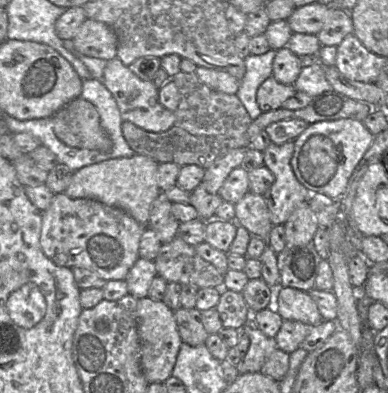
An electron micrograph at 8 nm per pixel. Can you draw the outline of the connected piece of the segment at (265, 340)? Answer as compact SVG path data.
M251 316L242 329L249 337L250 346L238 367L239 373L260 372L265 360L277 348L274 338L266 336Z

